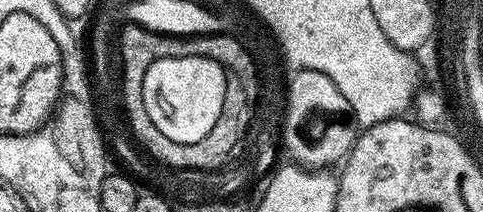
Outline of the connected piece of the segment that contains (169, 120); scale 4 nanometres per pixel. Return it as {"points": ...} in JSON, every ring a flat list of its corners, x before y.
{"points":[[169,58,156,60,144,76,144,108,152,116,152,124,168,136,168,140,180,140,180,144,196,144,212,132,212,124,226,103,227,71,218,62,207,58]]}

